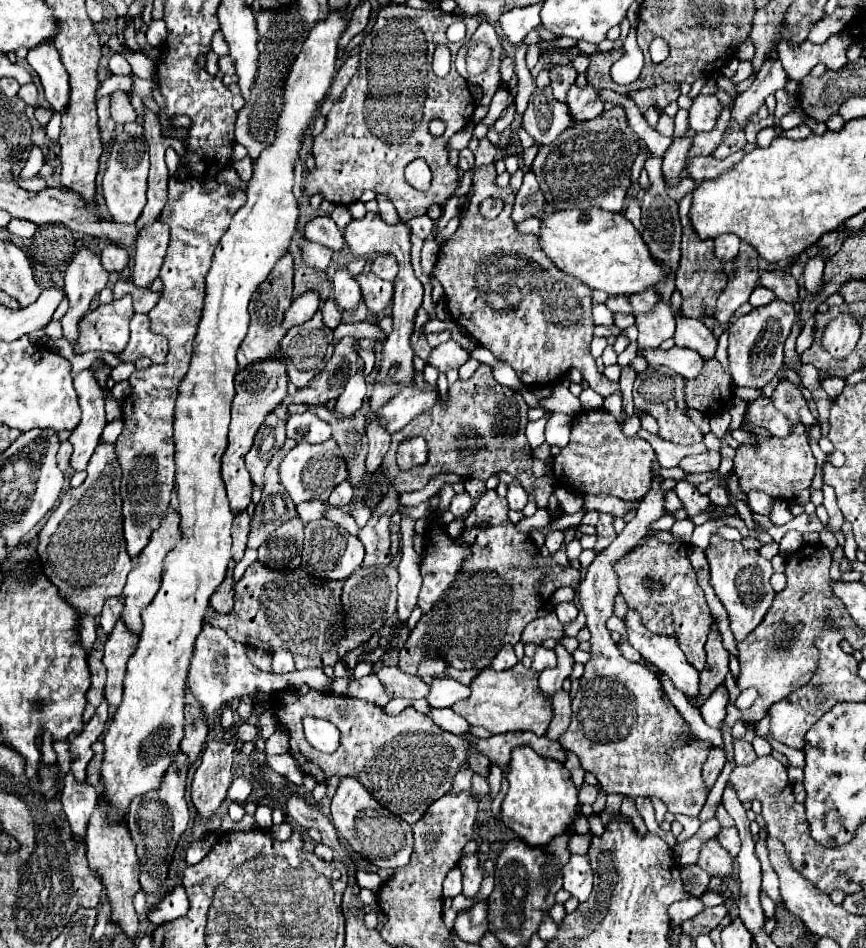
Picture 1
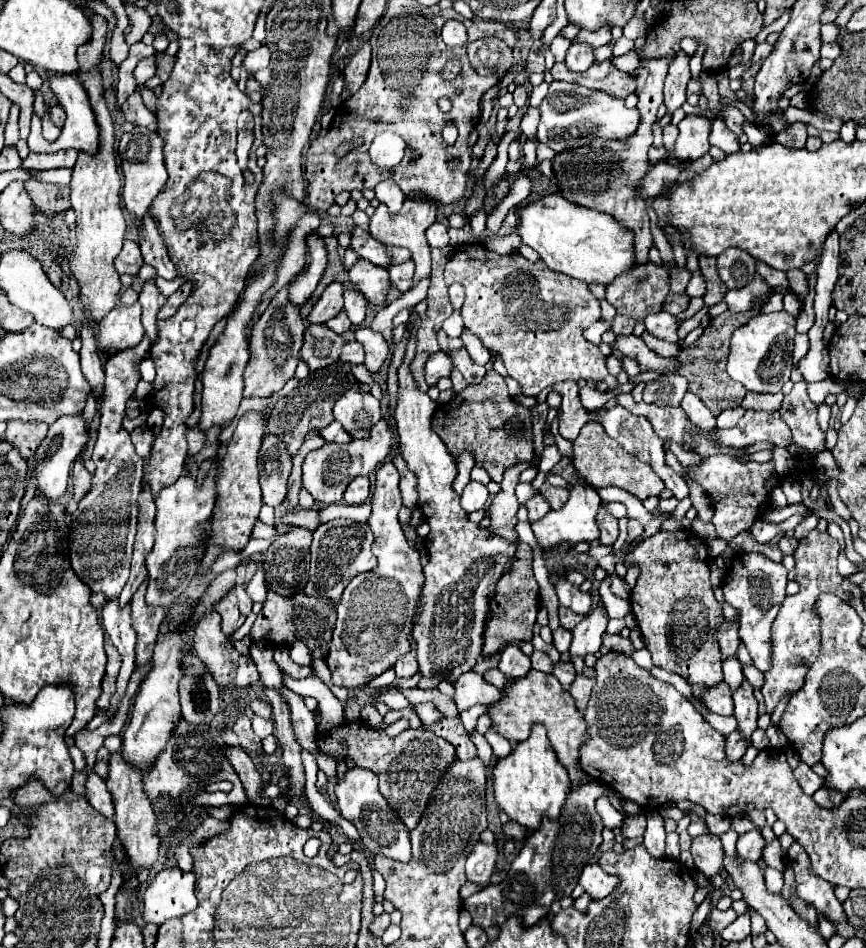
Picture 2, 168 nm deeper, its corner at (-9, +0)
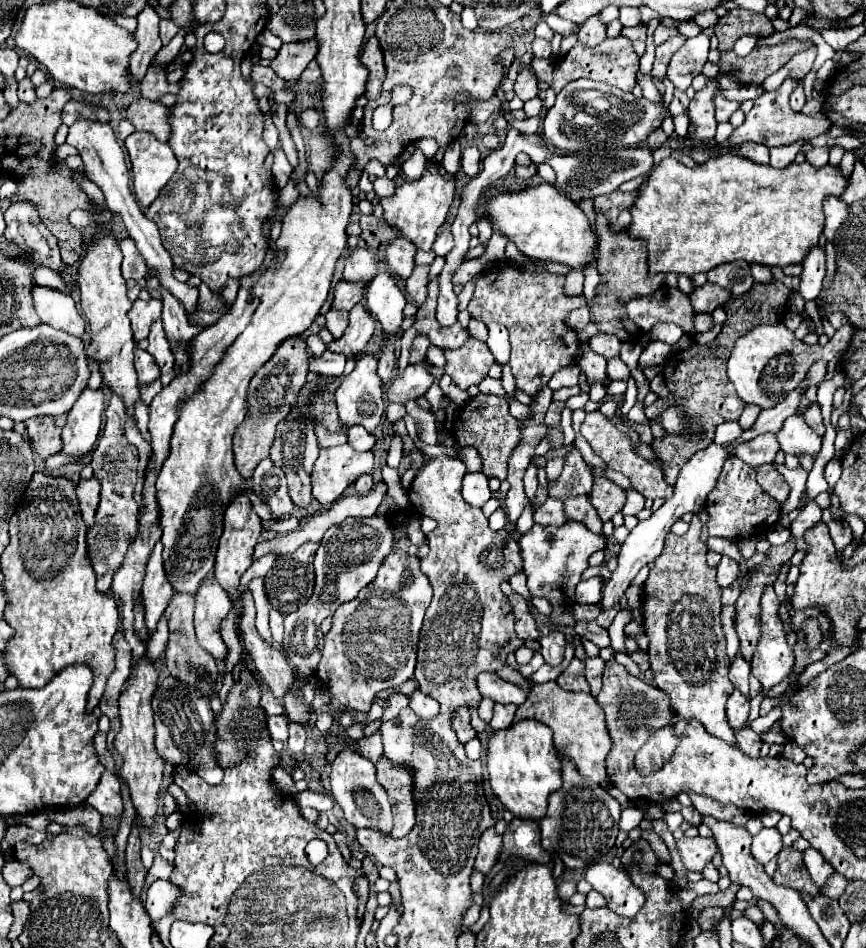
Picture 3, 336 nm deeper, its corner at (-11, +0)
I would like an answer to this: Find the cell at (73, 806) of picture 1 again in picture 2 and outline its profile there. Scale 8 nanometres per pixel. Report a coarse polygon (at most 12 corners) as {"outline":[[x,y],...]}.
{"outline":[[94,772],[86,778],[86,800],[102,816],[114,816],[106,782]]}

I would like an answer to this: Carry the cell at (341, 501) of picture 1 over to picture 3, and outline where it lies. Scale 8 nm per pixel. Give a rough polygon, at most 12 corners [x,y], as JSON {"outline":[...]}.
{"outline":[[370,474],[358,476],[356,494],[368,494],[374,482]]}

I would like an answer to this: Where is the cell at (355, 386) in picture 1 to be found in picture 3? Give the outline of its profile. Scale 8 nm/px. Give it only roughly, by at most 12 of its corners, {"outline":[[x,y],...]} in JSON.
{"outline":[[388,272],[374,276],[366,304],[386,332],[398,332],[406,296]]}

